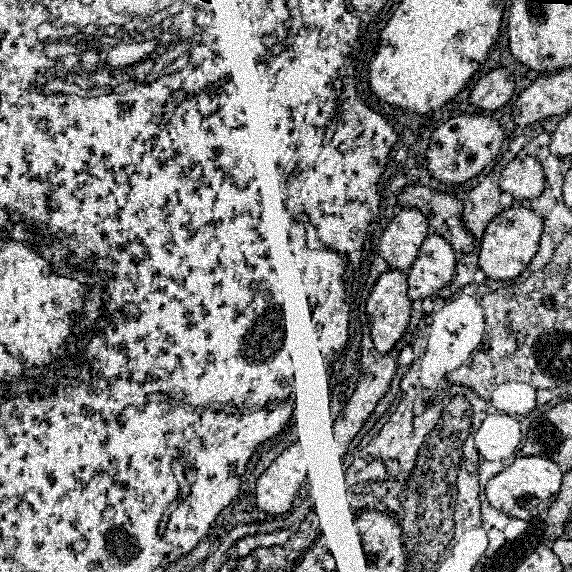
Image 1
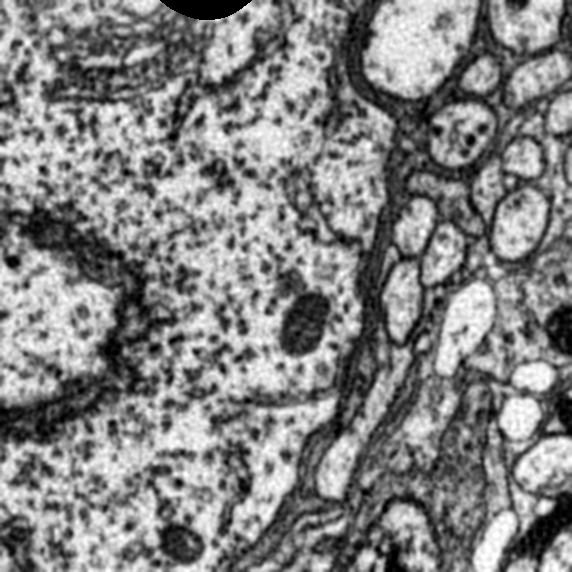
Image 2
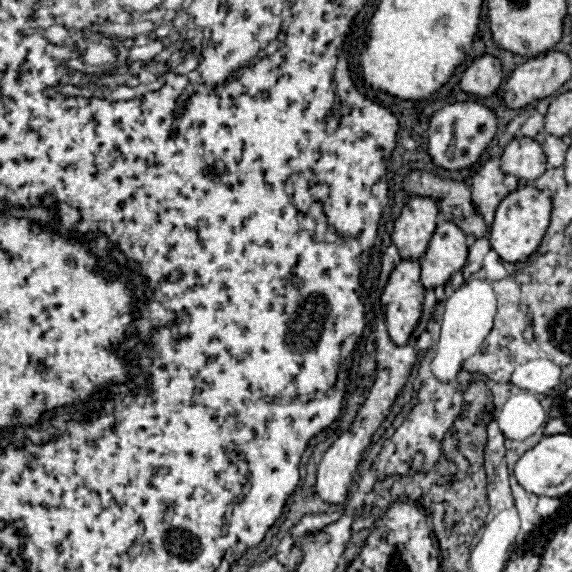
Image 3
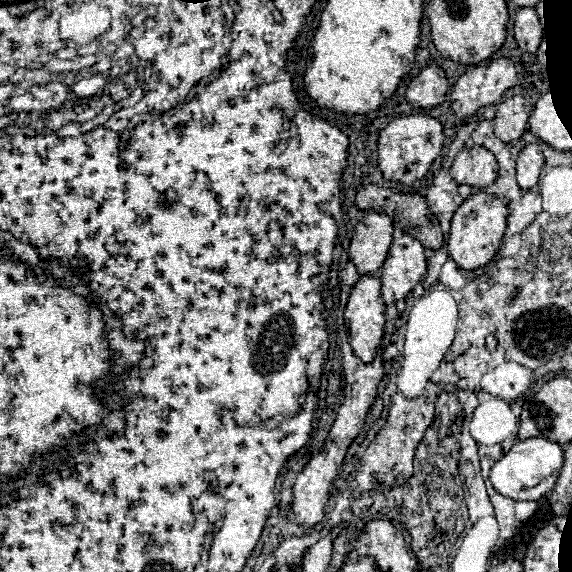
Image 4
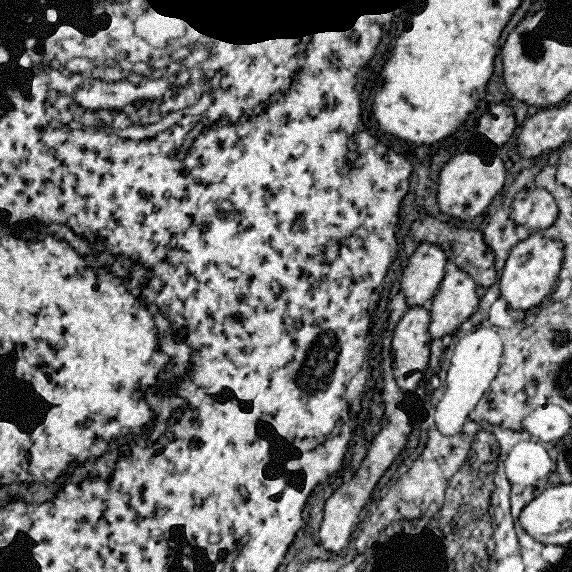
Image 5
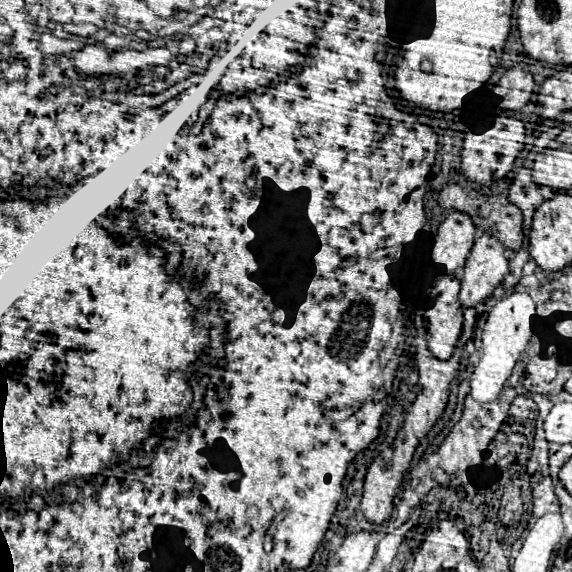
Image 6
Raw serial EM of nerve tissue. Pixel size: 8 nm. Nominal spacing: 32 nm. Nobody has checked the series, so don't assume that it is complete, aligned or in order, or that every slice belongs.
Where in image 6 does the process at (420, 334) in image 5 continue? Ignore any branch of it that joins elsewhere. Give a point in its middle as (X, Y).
(445, 312)

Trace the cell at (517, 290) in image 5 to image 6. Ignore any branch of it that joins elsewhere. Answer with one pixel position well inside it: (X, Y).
(559, 225)

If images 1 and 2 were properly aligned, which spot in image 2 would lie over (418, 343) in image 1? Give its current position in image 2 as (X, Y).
(432, 330)

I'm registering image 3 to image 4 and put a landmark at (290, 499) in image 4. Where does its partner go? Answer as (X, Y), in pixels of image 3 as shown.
(315, 477)

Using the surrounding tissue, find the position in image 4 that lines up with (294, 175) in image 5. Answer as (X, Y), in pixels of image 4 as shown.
(234, 158)

